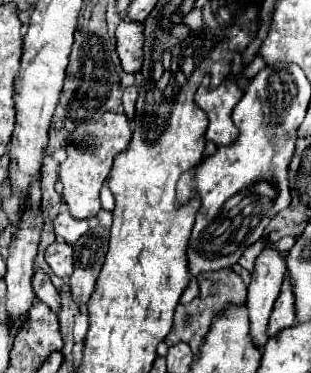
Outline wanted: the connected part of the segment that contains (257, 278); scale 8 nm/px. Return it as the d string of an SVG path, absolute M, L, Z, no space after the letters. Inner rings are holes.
M266 247L256 257L256 265L252 271L252 281L248 285L246 307L250 313L250 329L256 345L264 345L268 341L268 317L272 313L274 301L280 293L282 281L286 277L286 263L278 249Z

